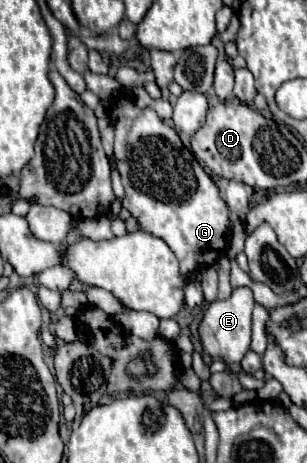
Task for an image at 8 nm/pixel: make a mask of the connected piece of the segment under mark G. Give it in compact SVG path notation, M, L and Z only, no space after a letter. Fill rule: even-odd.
M120 96L114 100L116 104L110 106L110 118L114 122L116 140L114 140L114 156L118 162L118 170L122 176L122 184L126 190L124 196L124 208L132 212L134 218L138 218L138 224L142 230L162 238L172 252L180 260L180 270L188 278L196 270L214 264L226 254L226 230L230 226L228 220L228 208L224 200L220 198L220 192L214 184L214 180L202 170L202 166L196 166L194 156L182 146L178 134L174 128L164 124L158 114L152 108L138 108L134 102Z

